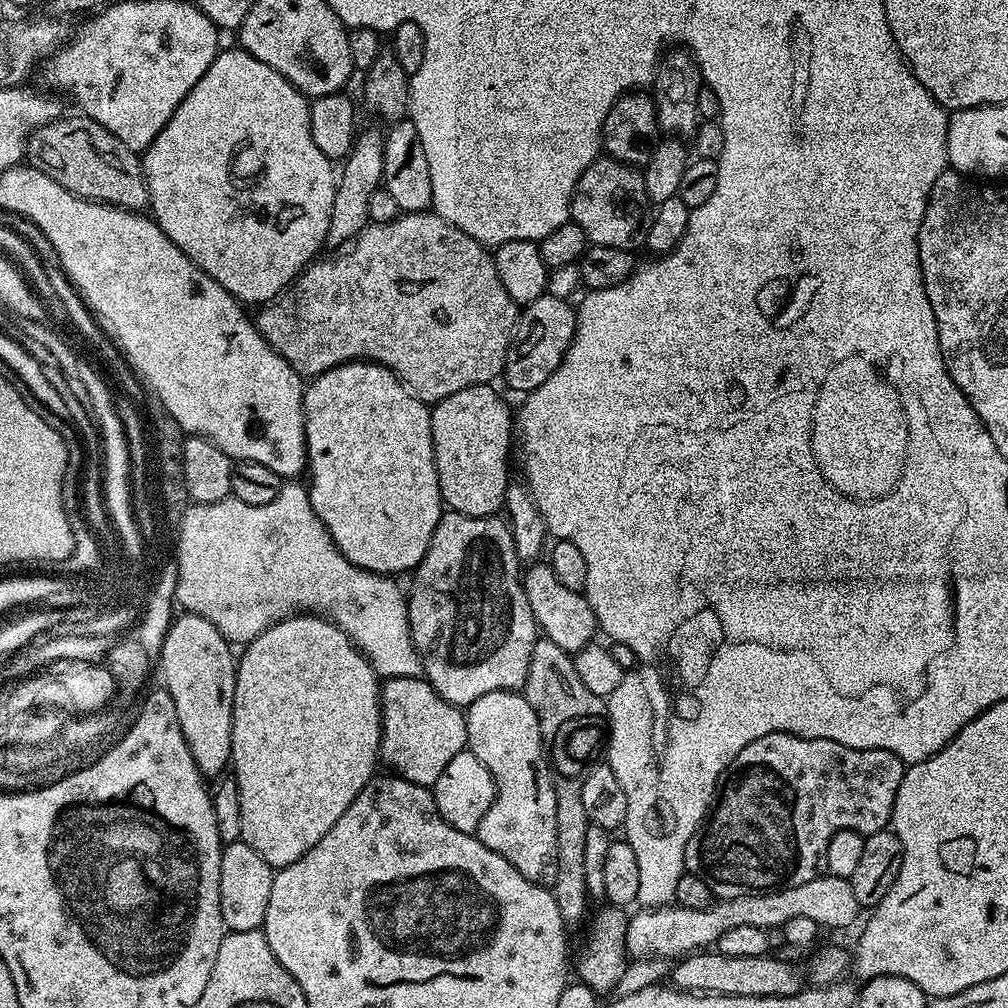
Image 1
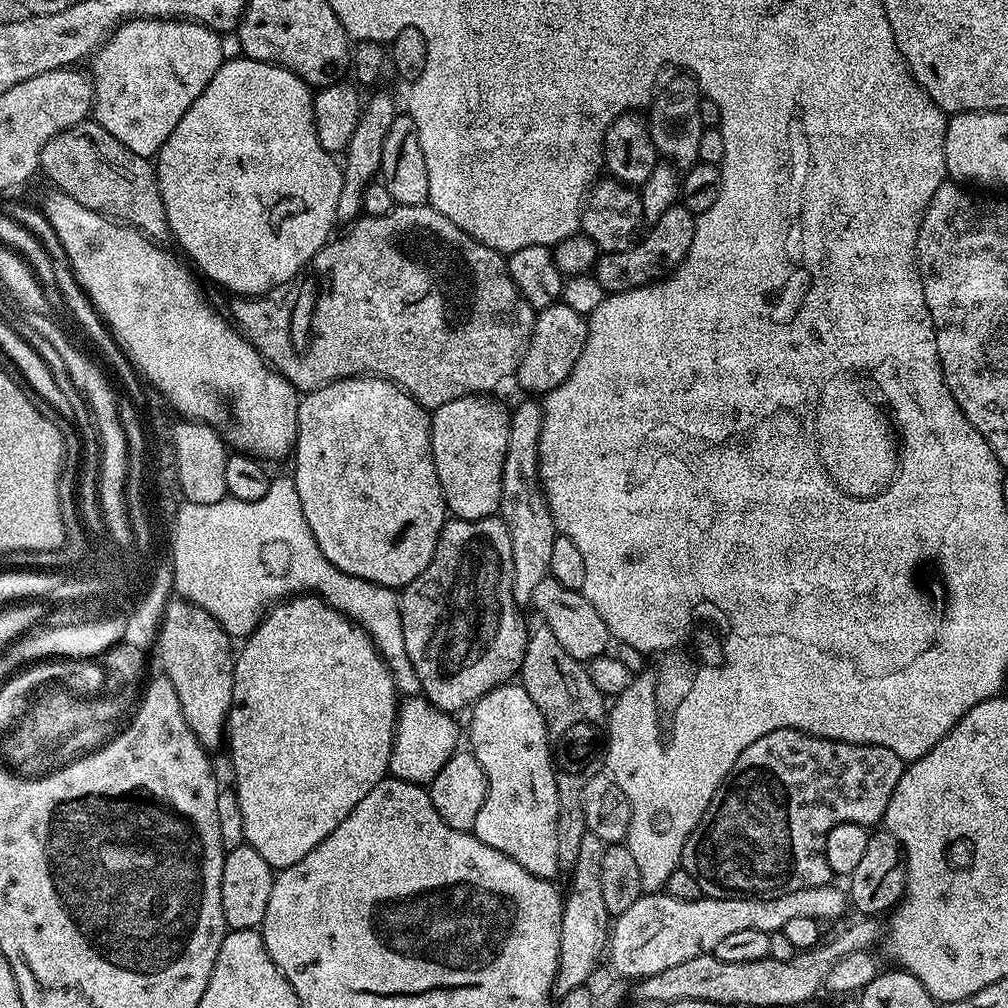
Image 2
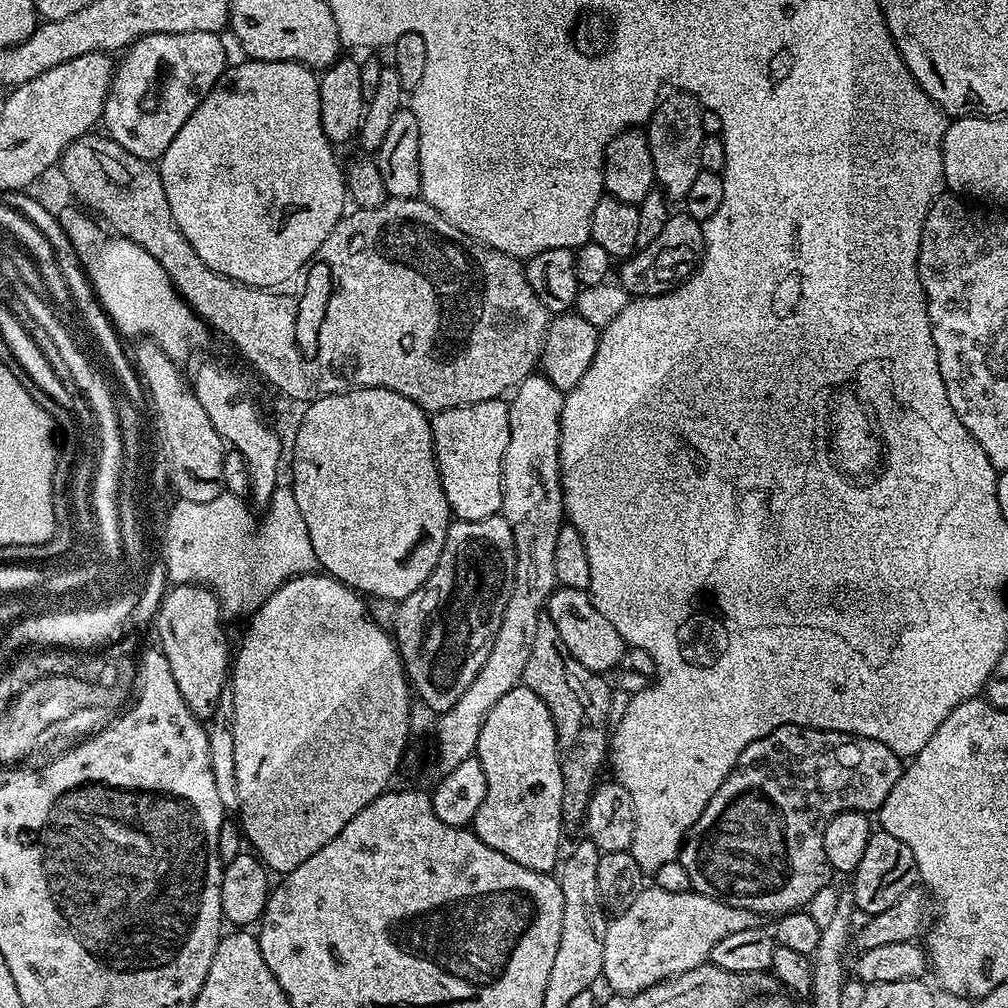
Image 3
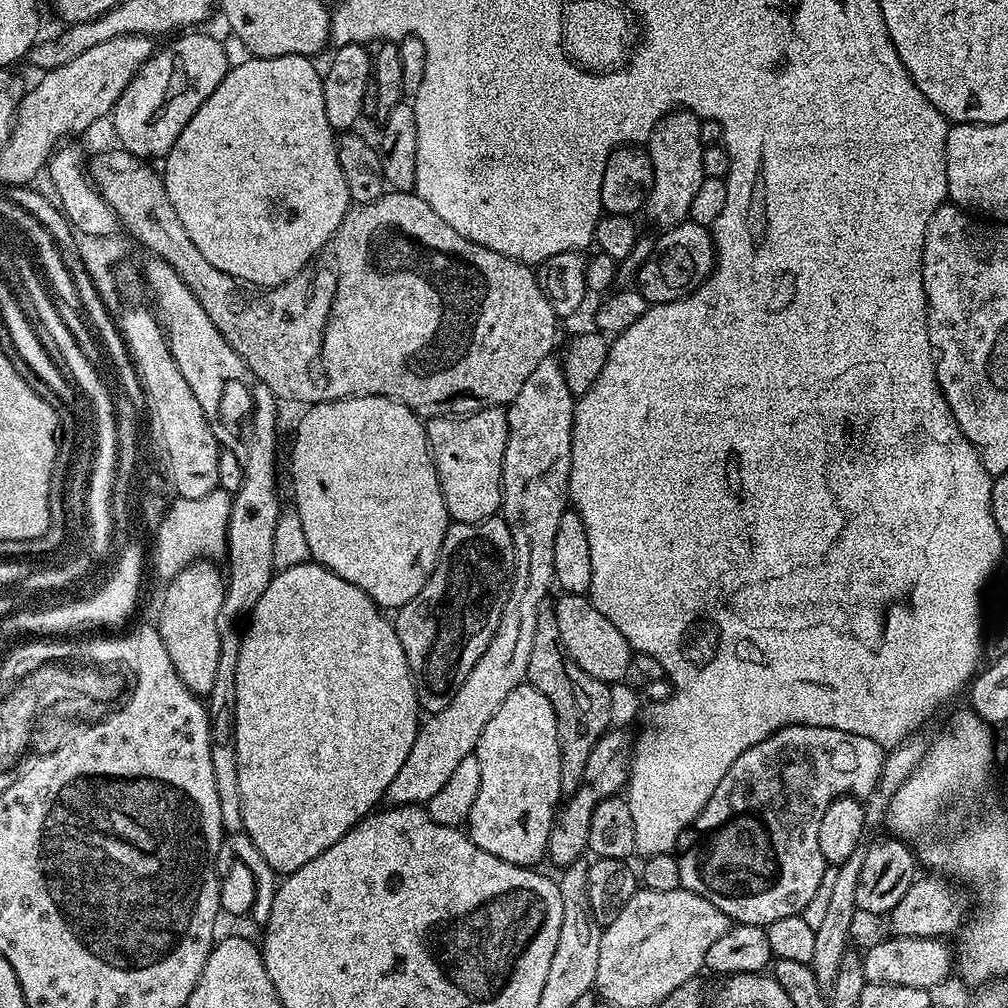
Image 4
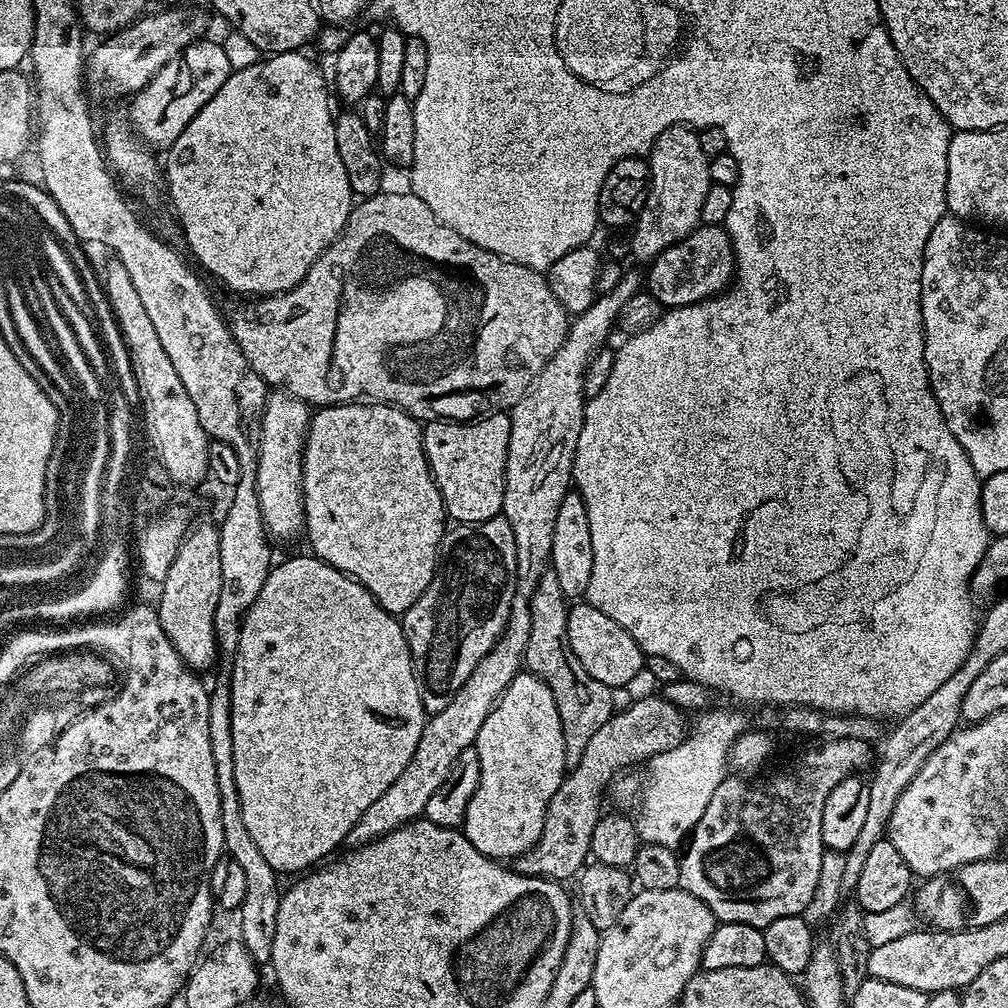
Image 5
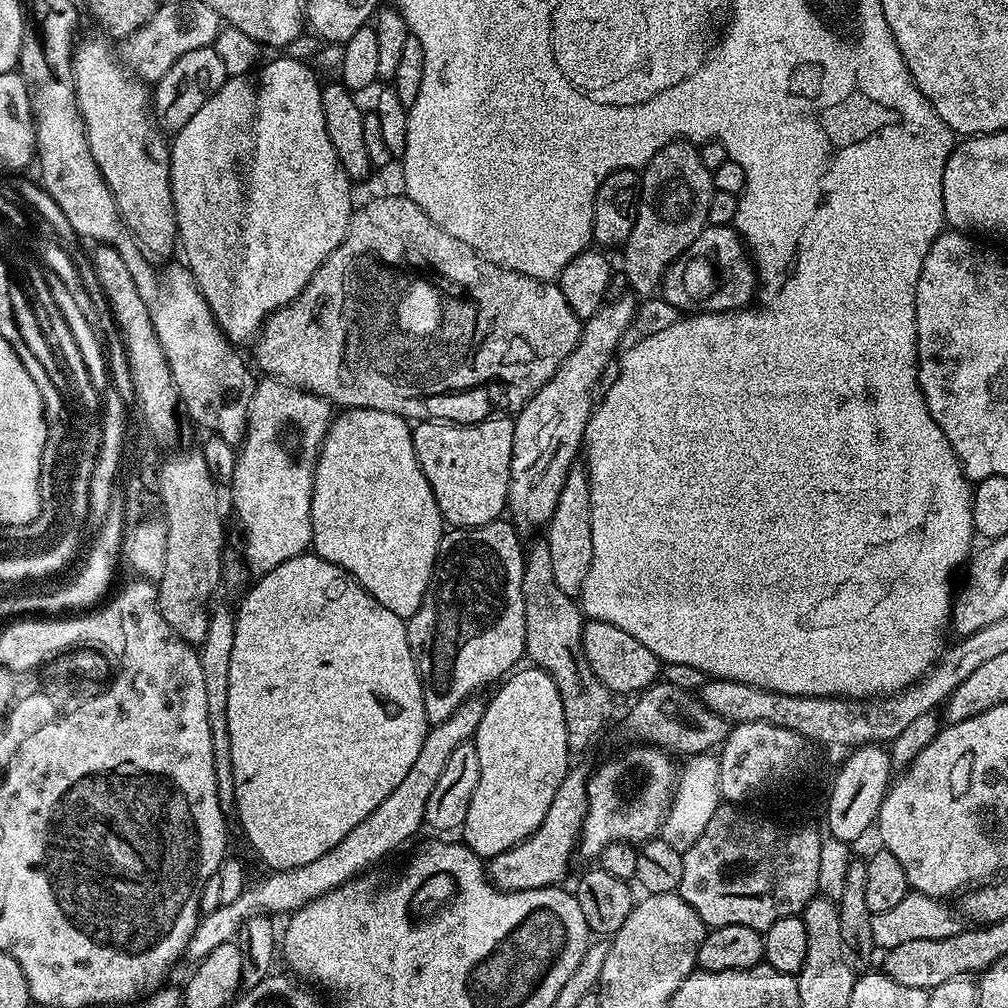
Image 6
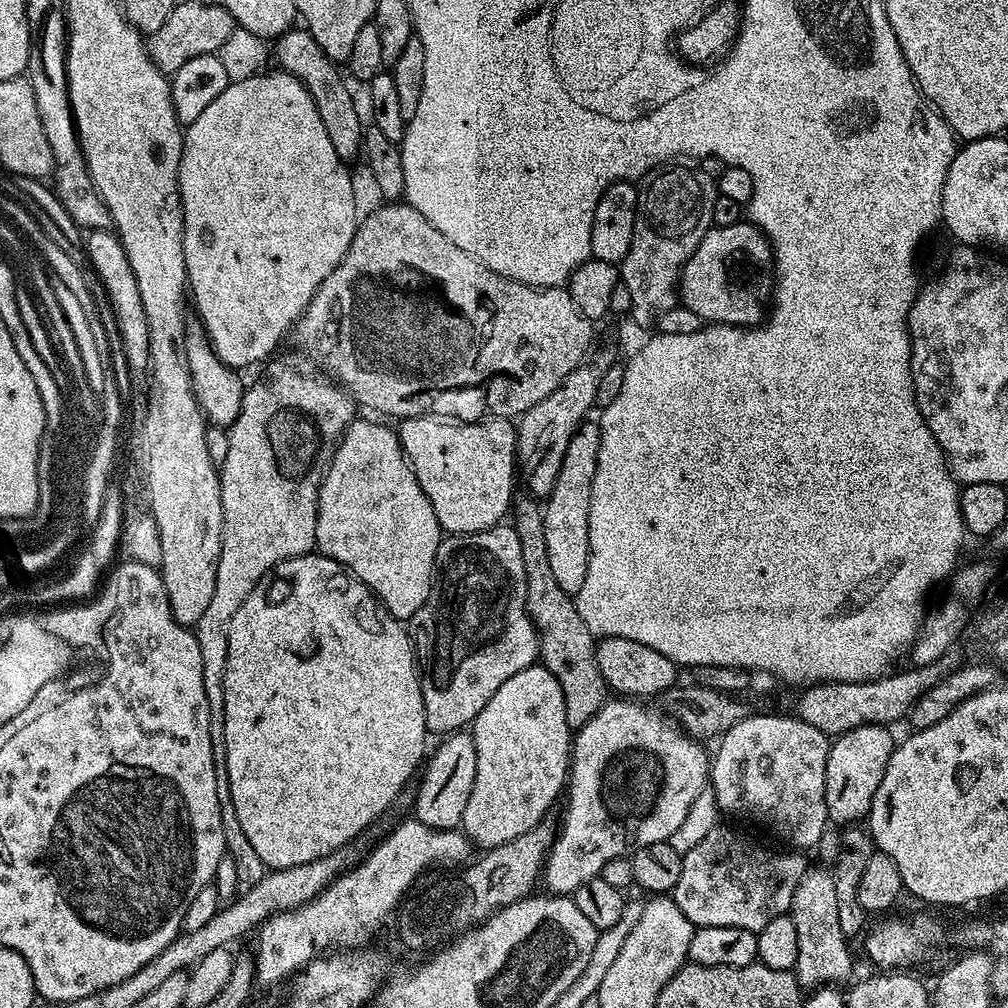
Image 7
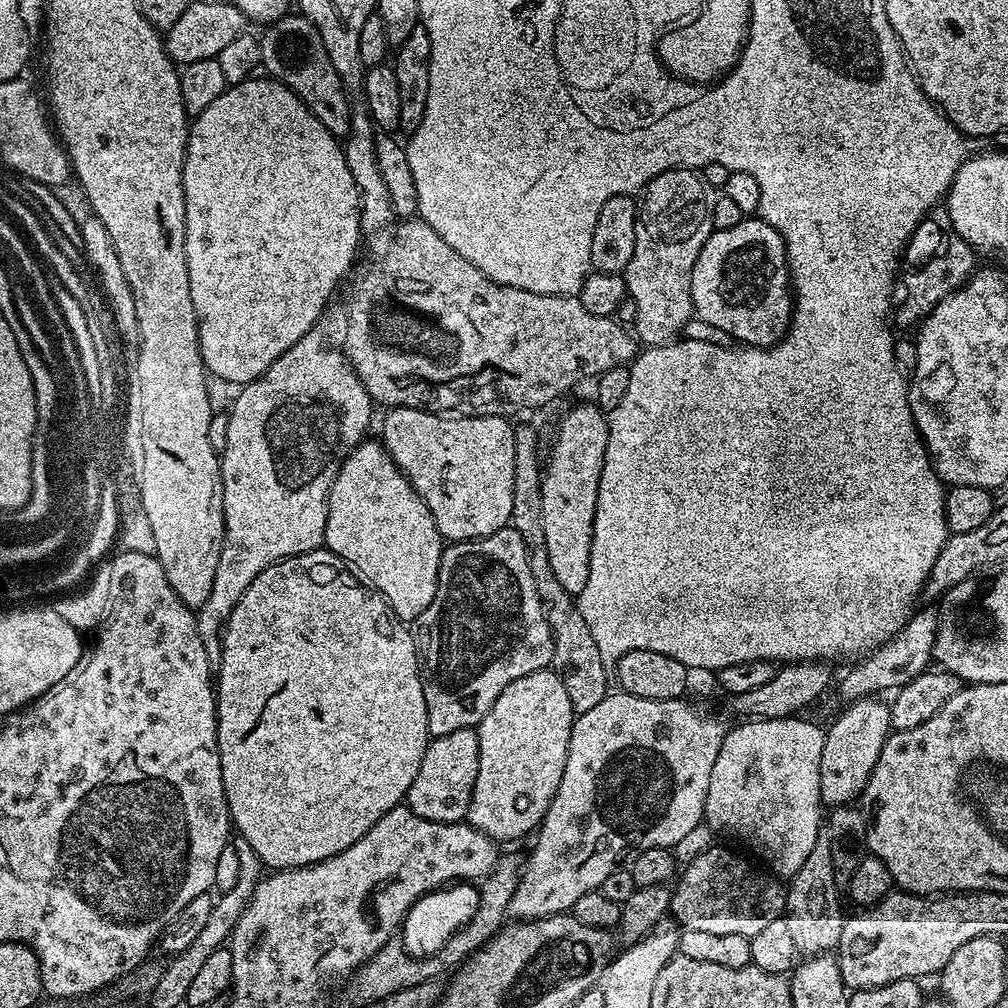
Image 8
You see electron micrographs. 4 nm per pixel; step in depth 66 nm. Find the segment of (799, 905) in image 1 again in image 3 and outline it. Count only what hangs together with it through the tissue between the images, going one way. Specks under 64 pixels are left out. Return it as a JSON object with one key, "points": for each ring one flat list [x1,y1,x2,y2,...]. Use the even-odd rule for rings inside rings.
{"points":[[655,886,645,887,643,892,630,902,630,910,619,913,609,919,605,938,605,960,602,980,612,987,613,993,629,996,638,994,638,990,646,990,658,982,671,976,682,974,686,970,694,970,694,966,708,960,710,950,726,934,739,934,747,928,759,928,762,924,761,913,751,912,742,906,730,906,721,900,703,896,691,890,682,894,670,894]]}

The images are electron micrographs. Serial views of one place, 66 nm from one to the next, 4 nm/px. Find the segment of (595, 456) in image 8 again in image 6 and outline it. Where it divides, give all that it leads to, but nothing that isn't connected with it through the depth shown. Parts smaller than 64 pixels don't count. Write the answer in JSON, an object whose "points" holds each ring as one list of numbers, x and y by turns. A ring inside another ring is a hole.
{"points":[[573,466,566,474,566,482,562,482,562,494,558,494,558,506,554,506,552,520,546,526,546,539,550,546,550,559,554,565,554,582,558,582,562,594,579,597,582,582,586,582,586,574,590,574,590,562,594,558,587,467]]}

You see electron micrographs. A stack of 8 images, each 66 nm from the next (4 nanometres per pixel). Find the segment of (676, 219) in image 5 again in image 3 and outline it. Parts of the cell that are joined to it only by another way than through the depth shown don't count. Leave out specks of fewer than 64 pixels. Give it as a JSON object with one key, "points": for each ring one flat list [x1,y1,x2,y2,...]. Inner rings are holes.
{"points":[[669,91,665,100,661,99,646,125,646,135,650,154,654,158,656,184,666,197,683,198,686,190,701,172,698,153,702,151,704,131,702,130,702,106,688,92]]}

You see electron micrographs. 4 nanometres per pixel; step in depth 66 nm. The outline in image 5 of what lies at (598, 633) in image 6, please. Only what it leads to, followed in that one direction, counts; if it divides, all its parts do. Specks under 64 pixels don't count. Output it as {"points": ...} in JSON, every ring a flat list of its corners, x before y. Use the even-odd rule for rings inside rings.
{"points":[[573,603,568,610,566,630,570,648,574,650,578,662,582,662,586,674,590,674,590,678,598,678,598,682,602,682,607,688,624,688,639,672,645,671,646,654,638,646,638,642,634,642,634,638,630,638,630,634,626,634,626,630,622,630,622,626,614,622,614,618,606,618,606,614,602,614,602,610,598,610,593,604]]}

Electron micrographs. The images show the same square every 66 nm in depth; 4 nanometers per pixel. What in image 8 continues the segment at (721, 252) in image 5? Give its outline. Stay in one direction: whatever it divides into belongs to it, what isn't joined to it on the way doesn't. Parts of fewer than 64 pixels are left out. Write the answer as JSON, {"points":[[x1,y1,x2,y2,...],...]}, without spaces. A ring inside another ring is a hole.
{"points":[[746,218,738,226,730,226,730,230,713,230,698,254,698,262,694,262,690,294,693,313,724,330,733,341,750,348,770,348,779,342,792,322,794,300,790,295,786,246,778,230,759,218]]}

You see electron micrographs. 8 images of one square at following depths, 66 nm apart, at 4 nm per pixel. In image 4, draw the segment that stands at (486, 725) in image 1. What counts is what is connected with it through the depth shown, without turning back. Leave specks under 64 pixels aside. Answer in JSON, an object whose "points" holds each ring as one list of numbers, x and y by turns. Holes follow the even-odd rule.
{"points":[[527,682,510,690,510,694,506,694,506,702,498,706,498,714,486,722,486,730,482,730,482,738,478,738,474,754,478,758,478,766,482,766,482,786,478,786,478,798,474,798,474,806,466,821,466,835,486,850,486,854,494,854,494,858,502,858,511,864,539,865,539,860,543,856,545,859,549,851,548,839,556,821,557,805,562,800,558,730,554,710,546,694]]}

